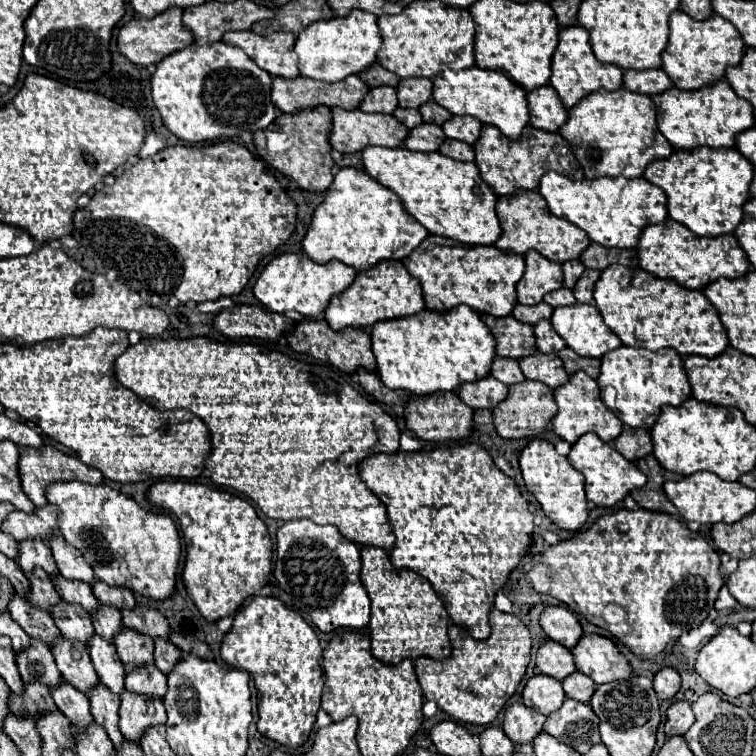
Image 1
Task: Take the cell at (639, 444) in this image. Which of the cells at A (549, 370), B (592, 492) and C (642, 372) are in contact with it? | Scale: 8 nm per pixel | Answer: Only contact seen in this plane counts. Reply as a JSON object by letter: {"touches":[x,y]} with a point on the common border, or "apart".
{"A":"apart","B":{"touches":[621,454]},"C":{"touches":[636,428]}}

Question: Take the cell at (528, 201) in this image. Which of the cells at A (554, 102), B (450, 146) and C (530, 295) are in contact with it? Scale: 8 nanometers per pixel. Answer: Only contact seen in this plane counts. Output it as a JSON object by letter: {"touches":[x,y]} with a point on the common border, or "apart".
{"A":"apart","B":"apart","C":{"touches":[542,256]}}

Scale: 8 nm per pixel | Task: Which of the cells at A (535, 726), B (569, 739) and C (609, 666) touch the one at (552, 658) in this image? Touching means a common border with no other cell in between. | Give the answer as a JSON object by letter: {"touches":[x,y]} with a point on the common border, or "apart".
{"A":"apart","B":"apart","C":{"touches":[574,660]}}

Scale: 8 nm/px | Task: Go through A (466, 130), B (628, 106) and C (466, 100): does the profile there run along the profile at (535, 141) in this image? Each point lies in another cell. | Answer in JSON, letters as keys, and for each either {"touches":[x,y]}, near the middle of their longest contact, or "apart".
{"A":{"touches":[479,134]},"B":{"touches":[573,153]},"C":{"touches":[505,134]}}

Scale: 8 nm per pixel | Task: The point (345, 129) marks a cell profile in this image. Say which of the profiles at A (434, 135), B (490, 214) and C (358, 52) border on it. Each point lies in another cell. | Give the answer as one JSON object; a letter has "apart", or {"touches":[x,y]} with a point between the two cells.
{"A":{"touches":[406,137]},"B":{"touches":[382,145]},"C":"apart"}

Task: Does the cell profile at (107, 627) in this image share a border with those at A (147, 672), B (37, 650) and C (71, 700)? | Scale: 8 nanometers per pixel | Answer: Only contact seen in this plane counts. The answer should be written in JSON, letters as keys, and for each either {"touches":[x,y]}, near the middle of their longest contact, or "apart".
{"A":"apart","B":"apart","C":"apart"}

